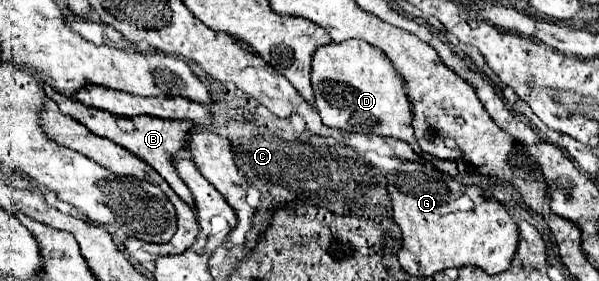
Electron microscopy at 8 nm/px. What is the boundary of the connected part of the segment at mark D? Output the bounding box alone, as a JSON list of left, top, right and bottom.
[311,39,417,149]

